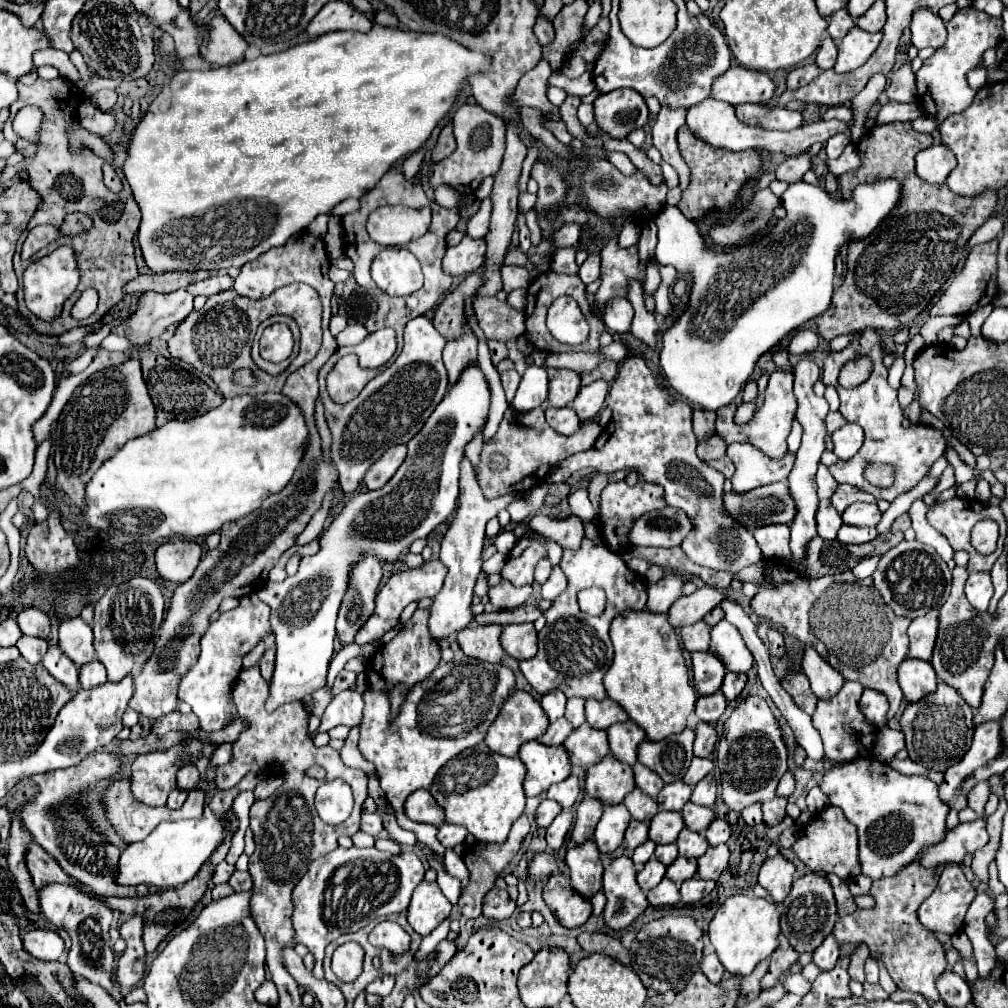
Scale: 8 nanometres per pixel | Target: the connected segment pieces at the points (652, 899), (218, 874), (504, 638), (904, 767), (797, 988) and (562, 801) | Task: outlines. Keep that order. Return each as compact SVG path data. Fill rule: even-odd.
M664 878L656 888L646 892L646 898L652 906L668 906L668 904L676 904L680 900L680 894L678 894L676 884Z
M223 861L218 864L218 866L216 866L214 874L212 876L212 882L215 885L228 882L229 878L231 877L234 871L234 866L229 865L227 862Z
M510 624L502 628L500 634L502 648L508 656L516 660L528 660L536 656L538 644L536 644L536 630L534 624Z
M894 758L894 760L890 762L890 766L892 766L894 770L898 770L898 772L902 772L902 774L918 774L918 764L912 762L910 758L906 758L906 760Z
M792 974L788 980L786 980L786 990L788 992L794 992L794 994L800 994L804 996L808 990L810 990L810 982L802 976L802 974Z
M570 774L564 782L552 784L546 794L548 794L550 800L556 800L562 808L572 808L572 804L574 804L576 798L578 798L578 792L580 792L578 776L576 776L576 774Z

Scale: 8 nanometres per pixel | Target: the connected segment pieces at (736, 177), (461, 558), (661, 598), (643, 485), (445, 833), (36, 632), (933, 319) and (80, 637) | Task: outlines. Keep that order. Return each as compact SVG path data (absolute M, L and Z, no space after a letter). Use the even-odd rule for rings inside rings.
M684 126L678 130L678 144L680 152L686 160L686 164L692 170L692 180L690 186L682 192L678 208L682 214L690 220L700 220L706 212L718 208L718 210L730 210L730 206L736 202L740 188L744 182L752 176L758 174L760 170L760 154L754 150L742 150L742 152L730 152L730 150L720 150L714 146L704 144L692 132Z
M468 458L462 460L460 464L460 504L456 510L456 518L450 524L444 540L442 540L442 550L440 550L440 560L448 568L446 580L442 590L434 596L434 604L430 606L430 632L432 636L440 642L452 632L460 632L462 628L472 624L472 598L474 598L474 586L476 580L482 572L482 546L486 540L484 526L490 518L498 516L500 510L504 510L512 500L516 500L516 494L506 494L500 496L500 500L486 500L482 494L478 480L474 476L474 470L468 462Z
M666 574L662 580L658 580L654 586L648 588L648 612L660 614L666 612L680 596L682 596L682 576L678 574Z
M640 480L636 486L628 486L626 482L614 482L608 484L602 494L600 494L600 532L604 538L604 544L614 550L616 554L624 554L630 550L630 542L628 542L628 532L632 528L633 522L643 514L666 508L664 502L664 490L658 484L650 484Z
M442 824L438 828L438 840L440 844L444 844L446 848L454 848L456 844L462 844L466 840L468 830L464 830L464 826L454 826L454 824Z
M26 608L18 614L18 626L26 636L48 638L50 636L50 618L40 608Z
M930 316L928 322L922 326L922 338L926 342L926 346L936 344L936 334L944 328L944 326L954 326L958 322L958 316Z
M70 618L60 624L58 646L78 668L96 658L92 640L92 628L82 618Z

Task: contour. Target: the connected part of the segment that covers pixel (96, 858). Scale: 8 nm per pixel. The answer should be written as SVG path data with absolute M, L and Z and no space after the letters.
M96 752L88 754L84 762L74 768L52 770L36 774L34 782L40 792L34 800L26 802L20 810L20 820L32 834L32 838L60 864L60 868L74 878L78 884L94 890L98 896L146 896L146 886L116 886L116 860L120 858L120 848L108 842L92 814L86 806L86 794L100 780L114 778L122 768L122 756L116 752Z

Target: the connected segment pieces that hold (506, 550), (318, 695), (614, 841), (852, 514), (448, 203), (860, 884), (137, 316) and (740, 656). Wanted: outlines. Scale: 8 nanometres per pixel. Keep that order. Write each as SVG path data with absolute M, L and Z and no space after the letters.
M513 531L501 532L494 541L494 546L496 546L497 552L509 555L510 551L517 542L517 538Z
M324 686L324 688L316 690L312 696L314 696L314 714L316 714L316 716L322 716L322 712L324 712L326 706L328 706L328 702L332 700L332 696L330 696L330 688Z
M624 804L606 806L604 814L596 826L596 832L594 832L598 850L600 852L614 852L622 844L628 822L630 822L630 814Z
M852 504L842 512L842 522L850 526L876 526L882 518L882 512L876 504Z
M440 186L438 190L434 190L434 198L436 198L436 204L444 208L454 208L458 204L460 194L456 194L456 190L452 190L450 186Z
M859 875L849 882L851 894L856 897L859 895L867 895L870 892L872 880L864 875Z
M176 290L170 294L142 294L140 308L110 332L126 336L132 346L146 346L164 334L168 326L180 324L194 310L192 302L194 298L188 290Z
M722 620L712 628L710 652L716 654L732 672L748 672L752 668L752 654L746 648L740 632L730 622Z

